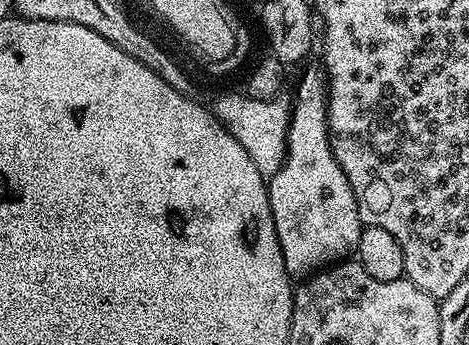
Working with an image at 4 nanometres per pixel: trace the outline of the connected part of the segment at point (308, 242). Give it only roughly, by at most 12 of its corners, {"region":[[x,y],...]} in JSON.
{"region":[[320,67],[297,84],[268,177],[285,272],[301,282],[356,249],[362,223],[329,141]]}

